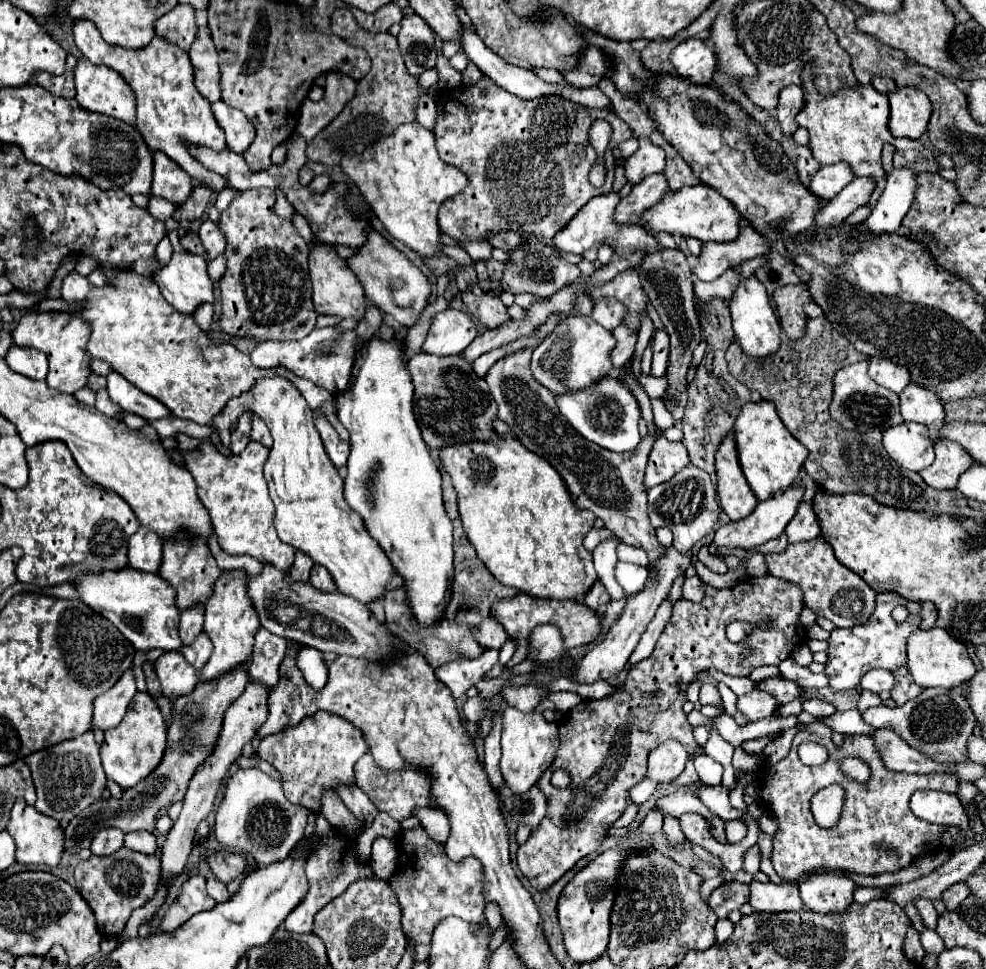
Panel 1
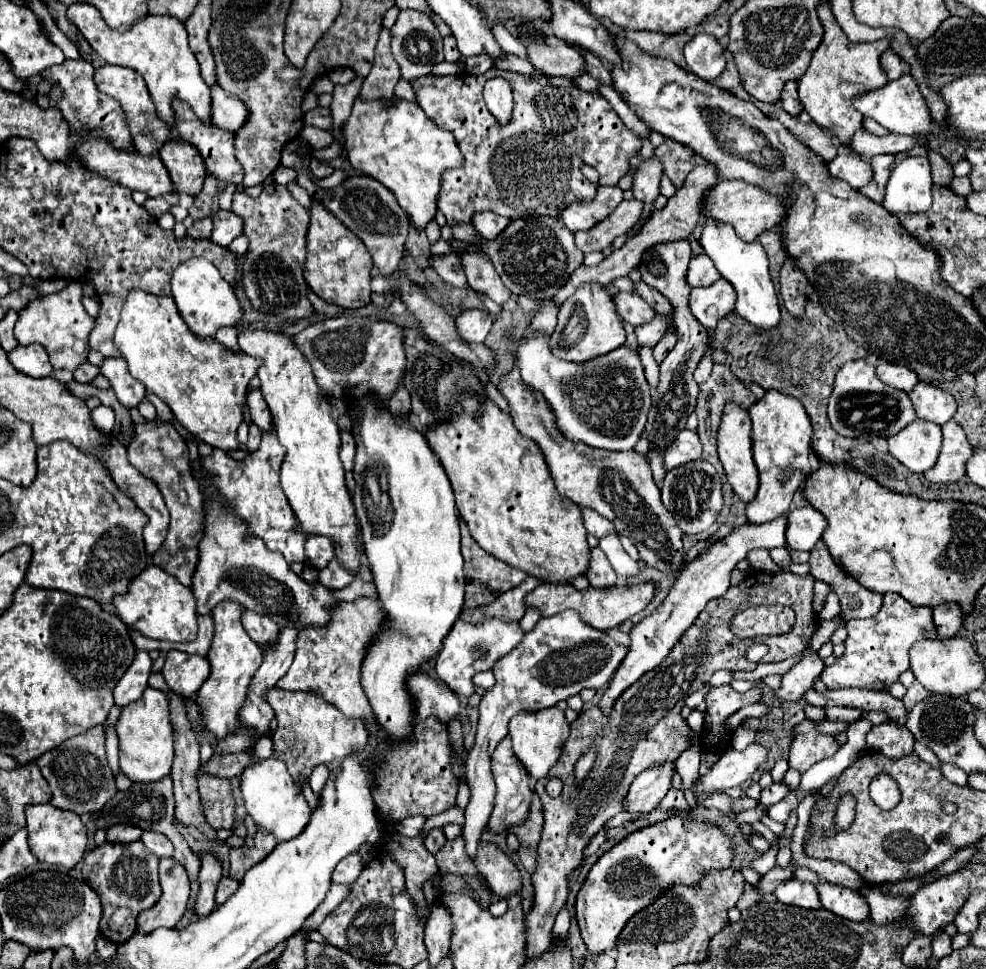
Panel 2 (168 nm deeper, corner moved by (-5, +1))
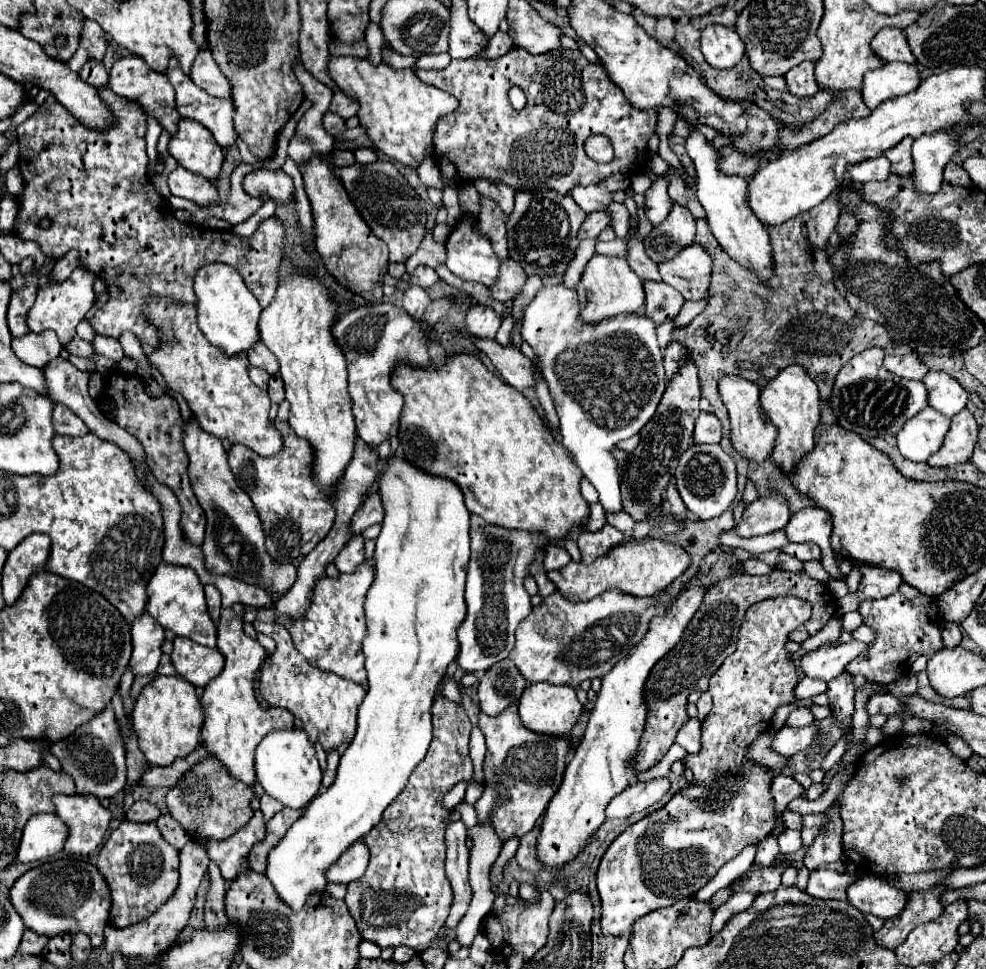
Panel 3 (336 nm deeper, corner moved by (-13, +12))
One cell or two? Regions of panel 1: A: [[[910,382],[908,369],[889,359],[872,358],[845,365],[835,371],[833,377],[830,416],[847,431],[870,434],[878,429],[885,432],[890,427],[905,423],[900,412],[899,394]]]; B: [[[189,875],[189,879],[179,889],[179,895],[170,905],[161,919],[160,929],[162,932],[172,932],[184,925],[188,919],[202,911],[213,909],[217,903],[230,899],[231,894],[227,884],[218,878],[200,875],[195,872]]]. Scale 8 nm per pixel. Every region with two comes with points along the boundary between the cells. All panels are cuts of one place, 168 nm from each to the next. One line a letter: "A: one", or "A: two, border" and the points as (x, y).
A: two, border (869, 360), (869, 376), (882, 386), (898, 394)
B: two, border (207, 878), (207, 894), (216, 903)

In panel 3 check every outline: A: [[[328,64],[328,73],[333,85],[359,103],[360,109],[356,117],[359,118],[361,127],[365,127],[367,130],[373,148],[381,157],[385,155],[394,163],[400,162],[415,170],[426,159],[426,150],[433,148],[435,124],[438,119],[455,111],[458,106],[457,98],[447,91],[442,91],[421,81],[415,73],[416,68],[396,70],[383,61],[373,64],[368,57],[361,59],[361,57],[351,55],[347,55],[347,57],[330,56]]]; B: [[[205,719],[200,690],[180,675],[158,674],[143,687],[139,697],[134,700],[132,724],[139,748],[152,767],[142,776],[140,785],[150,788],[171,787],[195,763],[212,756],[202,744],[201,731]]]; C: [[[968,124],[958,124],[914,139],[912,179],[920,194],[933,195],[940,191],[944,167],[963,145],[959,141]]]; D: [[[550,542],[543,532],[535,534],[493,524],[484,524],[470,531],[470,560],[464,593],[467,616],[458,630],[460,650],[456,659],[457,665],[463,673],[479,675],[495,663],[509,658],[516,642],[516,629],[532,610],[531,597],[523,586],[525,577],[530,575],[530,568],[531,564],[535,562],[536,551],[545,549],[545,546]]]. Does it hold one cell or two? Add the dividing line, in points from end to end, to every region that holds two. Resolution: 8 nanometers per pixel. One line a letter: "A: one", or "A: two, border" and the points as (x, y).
A: one
B: two, border (201, 744), (192, 753), (184, 758), (176, 759), (170, 765), (152, 765)
C: one
D: one

